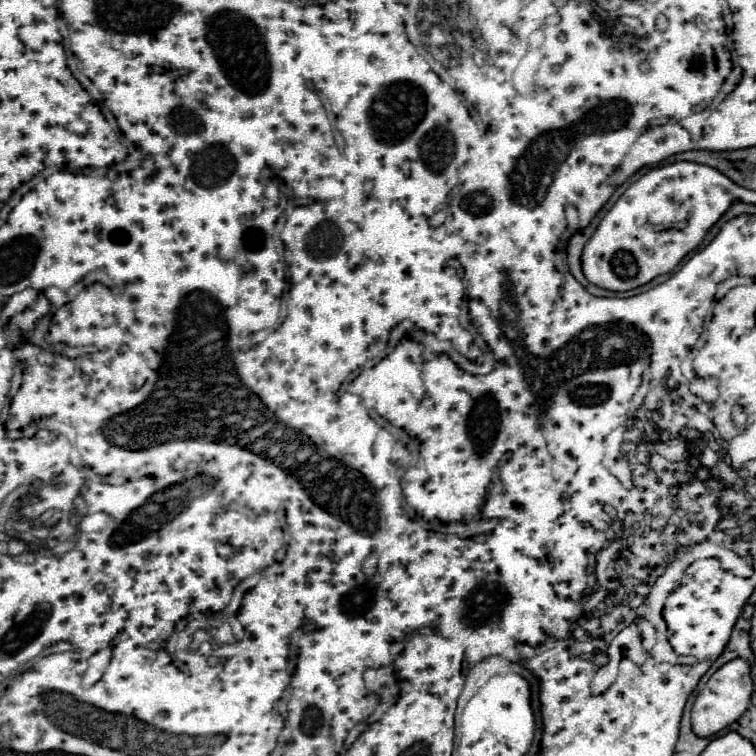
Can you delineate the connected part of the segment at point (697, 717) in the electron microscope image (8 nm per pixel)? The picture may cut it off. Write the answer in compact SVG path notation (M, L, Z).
M735 658L721 666L705 684L705 688L697 694L691 710L691 724L695 728L697 736L709 738L719 734L723 728L733 724L743 716L743 712L751 704L751 692L753 692L753 682L749 676L749 664L741 658Z

